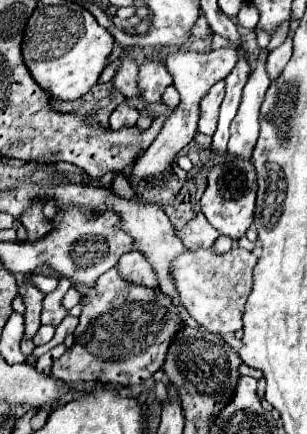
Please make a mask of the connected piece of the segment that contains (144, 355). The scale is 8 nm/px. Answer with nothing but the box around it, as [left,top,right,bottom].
[51,269,183,387]

